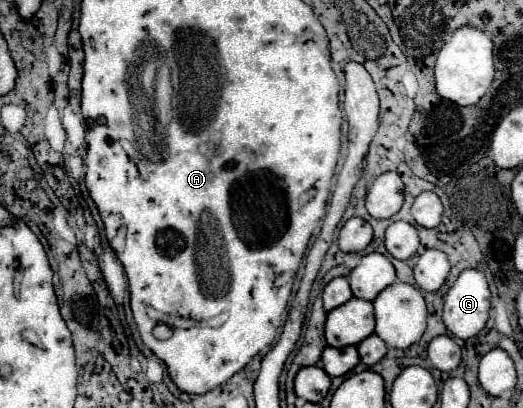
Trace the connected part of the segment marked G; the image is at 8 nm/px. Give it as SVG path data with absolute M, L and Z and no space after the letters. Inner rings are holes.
M463 270L445 296L443 322L455 338L467 340L485 326L489 308L491 292L485 276L479 270Z

